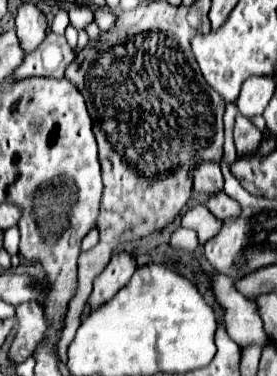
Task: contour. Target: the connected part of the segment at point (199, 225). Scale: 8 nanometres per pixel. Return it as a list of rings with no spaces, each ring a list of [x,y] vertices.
[[[195,205],[191,207],[183,219],[181,219],[181,225],[187,227],[187,229],[193,229],[197,235],[199,235],[199,243],[207,243],[211,237],[217,235],[219,227],[221,227],[221,221],[215,219],[211,215],[211,211],[205,209],[205,205]]]

